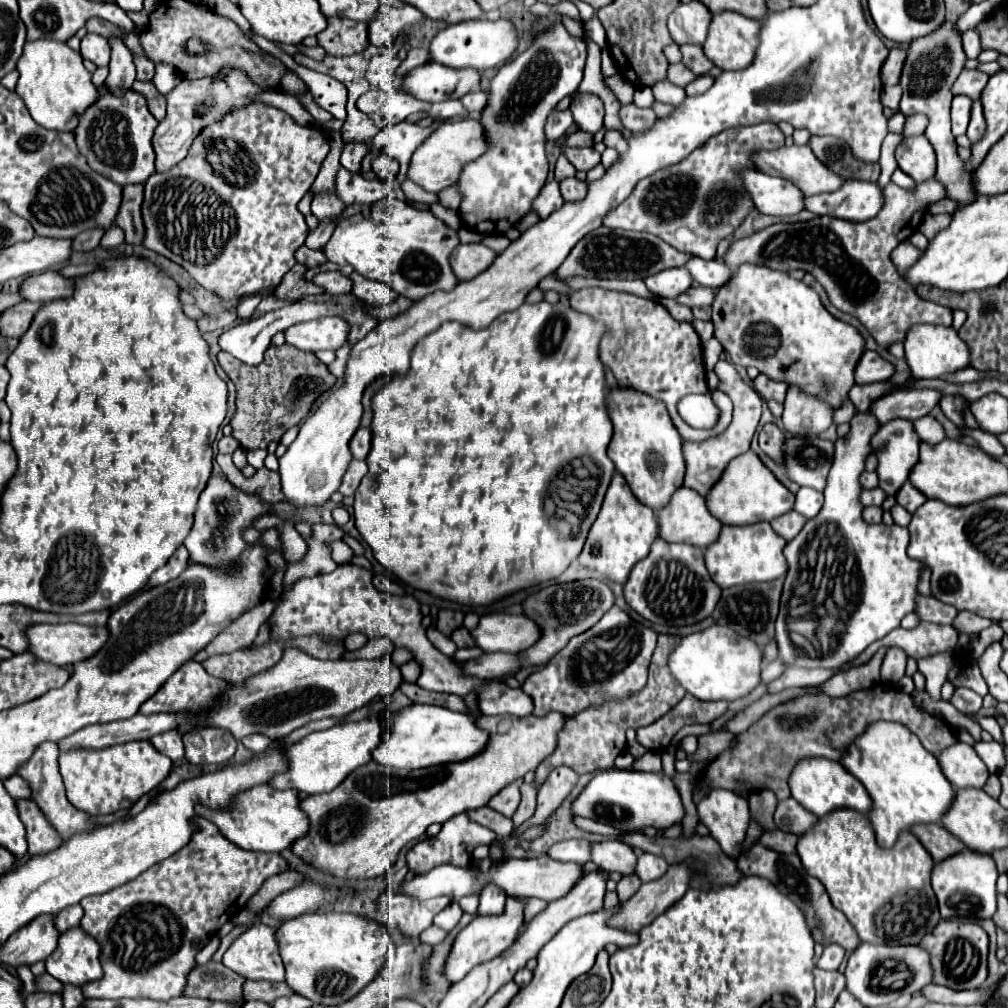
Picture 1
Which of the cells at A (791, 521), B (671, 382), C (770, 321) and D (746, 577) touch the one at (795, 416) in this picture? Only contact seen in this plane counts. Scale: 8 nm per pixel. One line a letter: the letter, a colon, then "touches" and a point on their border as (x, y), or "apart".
A: apart
B: apart
C: touches (813, 396)
D: apart

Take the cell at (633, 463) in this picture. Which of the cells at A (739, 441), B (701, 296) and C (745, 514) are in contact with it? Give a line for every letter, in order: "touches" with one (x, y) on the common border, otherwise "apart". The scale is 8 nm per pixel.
A: touches (683, 461)
B: apart
C: apart

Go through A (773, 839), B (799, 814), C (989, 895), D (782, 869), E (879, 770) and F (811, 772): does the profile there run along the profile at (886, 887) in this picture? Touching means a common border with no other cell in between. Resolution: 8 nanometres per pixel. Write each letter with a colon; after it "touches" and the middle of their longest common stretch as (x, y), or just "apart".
A: touches (795, 845)
B: touches (810, 827)
C: touches (934, 892)
D: touches (829, 896)
E: touches (875, 836)
F: touches (843, 808)

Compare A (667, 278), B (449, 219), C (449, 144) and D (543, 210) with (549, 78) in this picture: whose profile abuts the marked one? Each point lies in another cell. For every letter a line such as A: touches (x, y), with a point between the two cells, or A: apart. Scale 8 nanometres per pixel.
A: apart
B: touches (459, 216)
C: touches (480, 155)
D: touches (535, 197)

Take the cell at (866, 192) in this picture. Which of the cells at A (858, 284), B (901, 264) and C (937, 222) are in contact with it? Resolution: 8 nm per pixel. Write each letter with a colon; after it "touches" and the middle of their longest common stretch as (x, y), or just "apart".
A: touches (854, 221)
B: apart
C: apart

